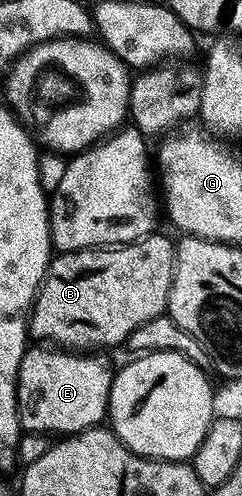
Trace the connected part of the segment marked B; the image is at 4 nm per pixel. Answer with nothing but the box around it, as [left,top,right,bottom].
[28,234,176,350]

